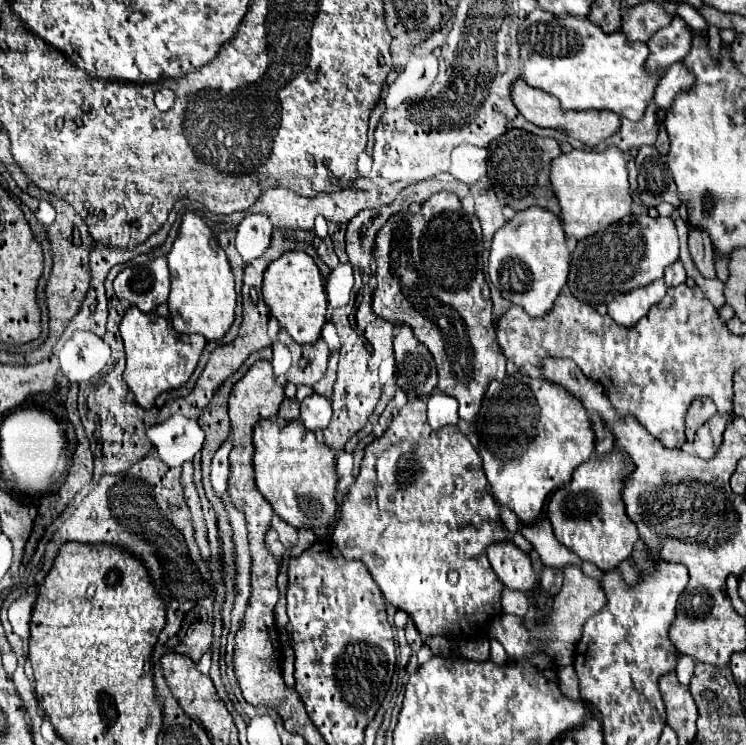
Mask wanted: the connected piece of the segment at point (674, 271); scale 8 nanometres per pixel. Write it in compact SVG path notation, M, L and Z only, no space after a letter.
M675 260L667 270L665 270L665 284L667 286L677 286L681 282L685 282L687 274L685 274L685 268L681 264L681 260Z

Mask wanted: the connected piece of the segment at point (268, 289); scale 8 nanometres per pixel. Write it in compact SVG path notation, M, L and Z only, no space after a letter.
M285 252L285 256L279 256L279 260L273 260L265 270L263 300L269 308L269 314L279 320L279 326L297 344L313 344L319 340L321 328L327 322L327 298L319 268L309 254Z

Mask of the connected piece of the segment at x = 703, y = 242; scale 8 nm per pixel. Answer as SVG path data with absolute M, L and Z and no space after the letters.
M689 224L689 252L693 256L693 262L697 266L697 270L709 278L715 276L715 266L713 266L713 242L709 240L709 234L705 234L705 230L693 228Z

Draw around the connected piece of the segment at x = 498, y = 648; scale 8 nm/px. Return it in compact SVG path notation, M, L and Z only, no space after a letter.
M491 638L491 660L493 660L495 664L503 664L503 662L507 660L507 654L505 654L503 646L501 646L499 640L495 640L495 638Z

